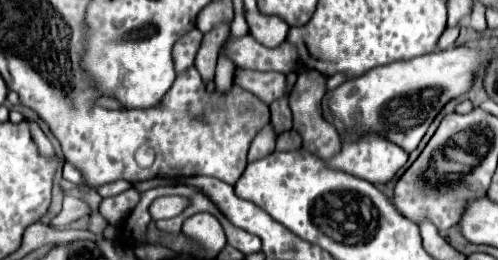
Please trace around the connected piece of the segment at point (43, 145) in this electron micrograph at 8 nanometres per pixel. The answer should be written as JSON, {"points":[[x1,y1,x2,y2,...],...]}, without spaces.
{"points":[[28,122,30,124,30,132,32,132,32,138,34,138,34,142,36,142,36,146,38,146,38,152,44,158,52,158,52,154,54,154,54,148,52,148,52,143,47,138,46,134,42,130,40,130,40,126,36,124,36,122]]}

